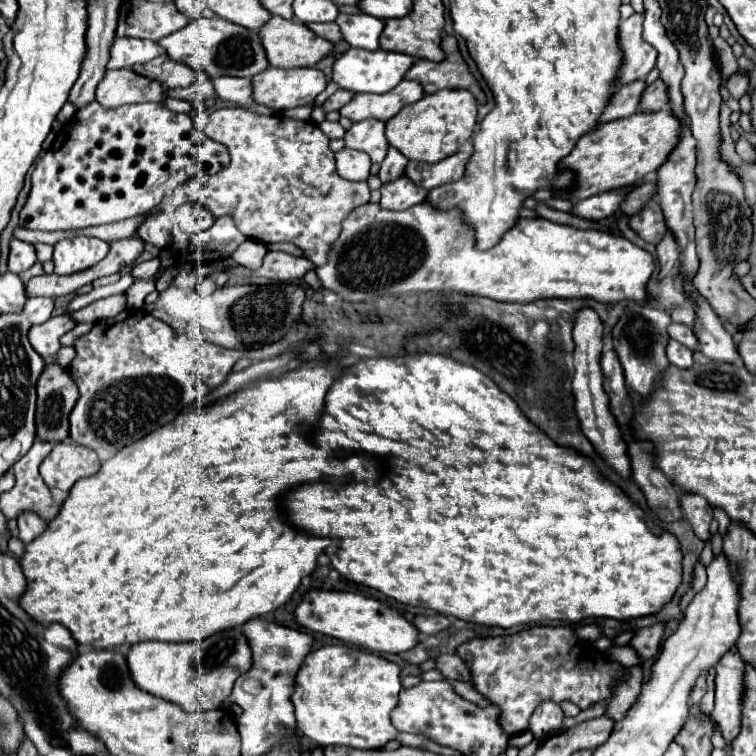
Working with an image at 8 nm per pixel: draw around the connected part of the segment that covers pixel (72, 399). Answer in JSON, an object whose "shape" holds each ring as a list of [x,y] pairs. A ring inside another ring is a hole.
{"shape":[[[44,366],[38,378],[36,430],[46,442],[62,442],[68,438],[68,416],[78,400],[78,388],[70,374],[60,366]]]}

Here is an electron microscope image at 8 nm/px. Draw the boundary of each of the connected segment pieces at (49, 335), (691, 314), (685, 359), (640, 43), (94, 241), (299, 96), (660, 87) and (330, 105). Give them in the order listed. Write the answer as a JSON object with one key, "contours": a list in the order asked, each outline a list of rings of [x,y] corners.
{"contours":[[[[54,316],[44,324],[30,328],[30,342],[34,350],[44,358],[46,364],[54,362],[56,352],[60,350],[60,336],[72,330],[76,324],[70,320],[70,316]]],[[[690,306],[676,307],[671,310],[671,318],[674,322],[686,324],[694,328],[696,314]]],[[[676,340],[668,342],[666,354],[668,354],[668,360],[672,364],[676,364],[678,368],[690,368],[692,366],[692,352],[686,346],[682,346],[680,342],[676,342]]],[[[632,14],[618,26],[618,46],[622,52],[622,66],[616,84],[624,86],[634,80],[644,80],[656,64],[656,50],[642,38],[642,14]]],[[[74,236],[64,238],[54,246],[54,272],[56,274],[74,274],[78,270],[86,270],[100,262],[110,250],[110,244],[100,238]]],[[[266,68],[252,78],[252,100],[274,112],[314,106],[314,98],[326,88],[326,76],[318,68]]],[[[656,80],[650,86],[646,86],[646,90],[642,92],[642,102],[638,104],[638,110],[640,112],[660,112],[660,110],[666,110],[666,104],[668,104],[666,84],[662,80]]],[[[336,90],[324,104],[322,104],[322,108],[324,108],[324,112],[332,112],[332,110],[340,110],[342,106],[346,106],[350,100],[354,98],[354,92],[350,92],[350,90]]]]}

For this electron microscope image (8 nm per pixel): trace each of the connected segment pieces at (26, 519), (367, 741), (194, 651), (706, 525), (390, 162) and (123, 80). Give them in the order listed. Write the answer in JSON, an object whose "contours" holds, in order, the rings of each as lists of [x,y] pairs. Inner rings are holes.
{"contours":[[[[32,512],[18,514],[16,522],[18,522],[18,530],[20,530],[18,536],[24,544],[32,542],[36,536],[40,536],[46,530],[46,522],[42,522],[42,518],[38,518],[38,514],[32,514]]],[[[322,646],[312,650],[296,672],[292,704],[298,730],[318,746],[350,746],[360,750],[378,748],[396,736],[390,712],[400,692],[398,664],[352,646]]],[[[236,626],[218,632],[204,642],[138,642],[138,646],[132,646],[126,654],[126,664],[132,682],[140,690],[172,702],[188,714],[196,714],[220,708],[220,704],[230,696],[236,678],[250,670],[250,646],[242,628]]],[[[684,494],[682,496],[682,514],[684,518],[690,522],[694,534],[702,540],[702,542],[710,542],[712,534],[710,534],[710,522],[712,522],[712,508],[710,504],[696,494]]],[[[388,146],[386,158],[384,158],[382,168],[380,168],[380,172],[378,172],[380,180],[382,180],[382,182],[390,182],[390,180],[398,178],[398,176],[404,172],[406,164],[408,164],[408,160],[406,160],[394,146]]],[[[106,70],[104,80],[96,88],[96,102],[106,108],[118,108],[124,104],[138,104],[138,102],[162,102],[166,100],[168,88],[156,80],[136,74],[134,70]]]]}

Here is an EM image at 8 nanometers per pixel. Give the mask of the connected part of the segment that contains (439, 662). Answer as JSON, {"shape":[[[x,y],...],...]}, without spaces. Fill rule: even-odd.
{"shape":[[[442,654],[442,656],[438,656],[436,658],[436,670],[440,670],[446,678],[470,682],[468,668],[462,662],[462,658],[458,658],[458,654]]]}

